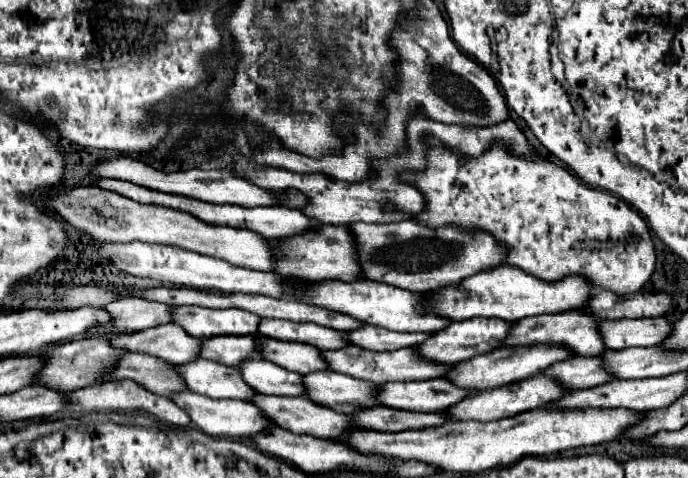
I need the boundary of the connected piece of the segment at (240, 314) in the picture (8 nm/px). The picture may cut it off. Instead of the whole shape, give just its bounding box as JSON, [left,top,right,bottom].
[170,306,260,338]

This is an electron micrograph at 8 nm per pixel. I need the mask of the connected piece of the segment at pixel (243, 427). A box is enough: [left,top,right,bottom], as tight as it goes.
[170,392,272,438]

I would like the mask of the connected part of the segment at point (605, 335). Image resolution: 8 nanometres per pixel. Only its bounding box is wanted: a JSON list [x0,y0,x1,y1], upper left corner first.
[600,318,672,350]

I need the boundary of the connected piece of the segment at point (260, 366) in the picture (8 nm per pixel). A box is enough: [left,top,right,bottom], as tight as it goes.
[238,358,304,396]

